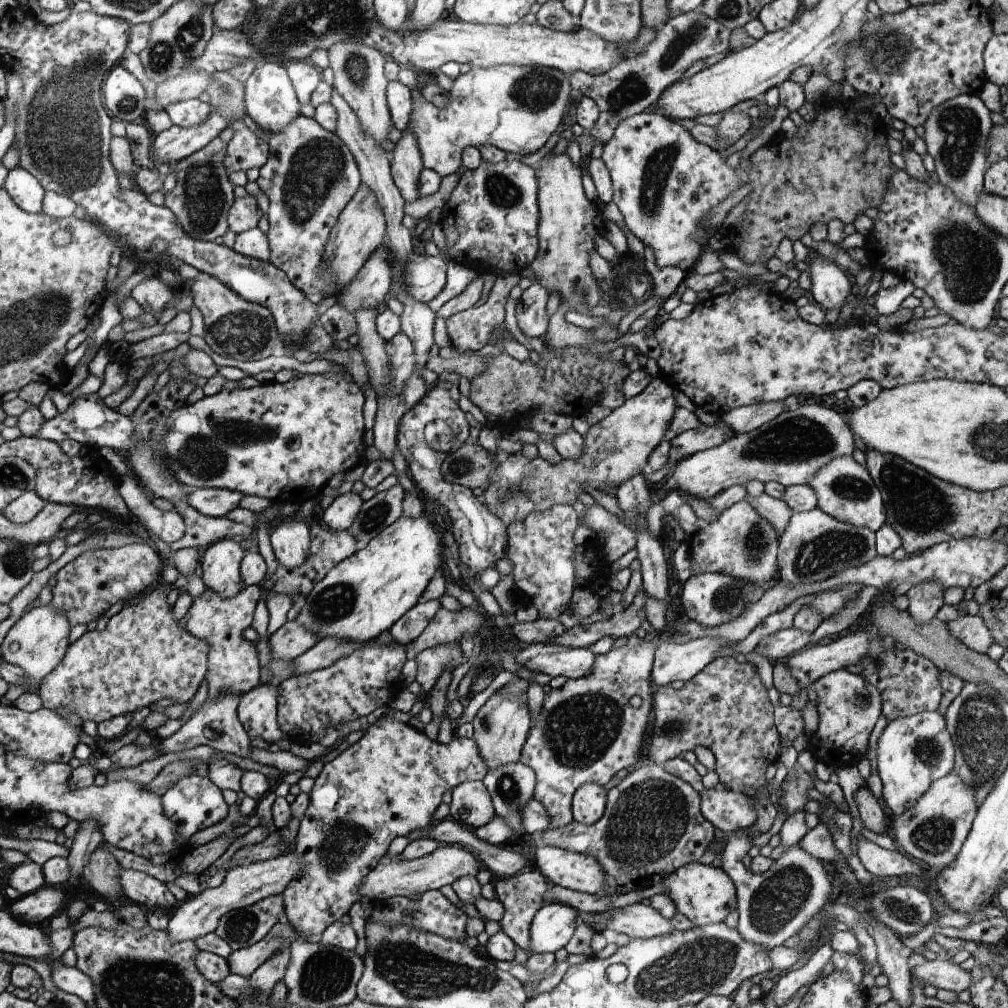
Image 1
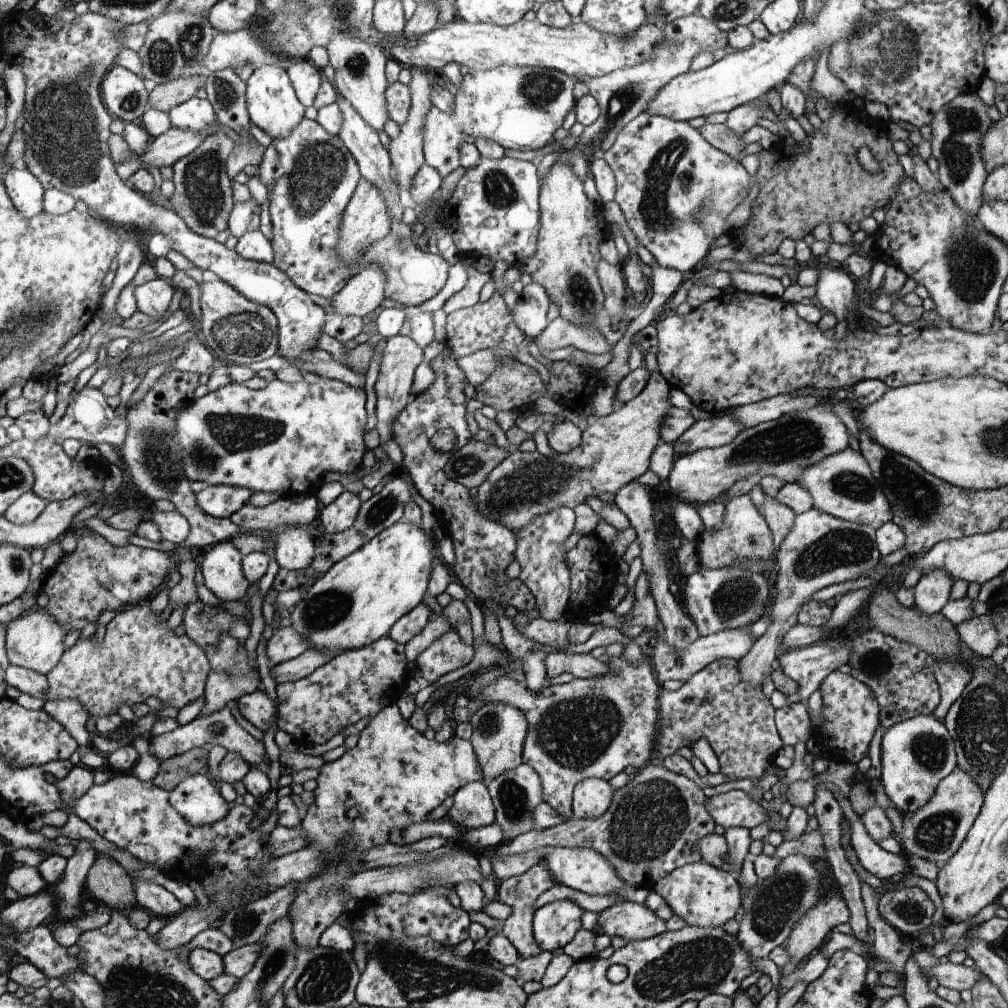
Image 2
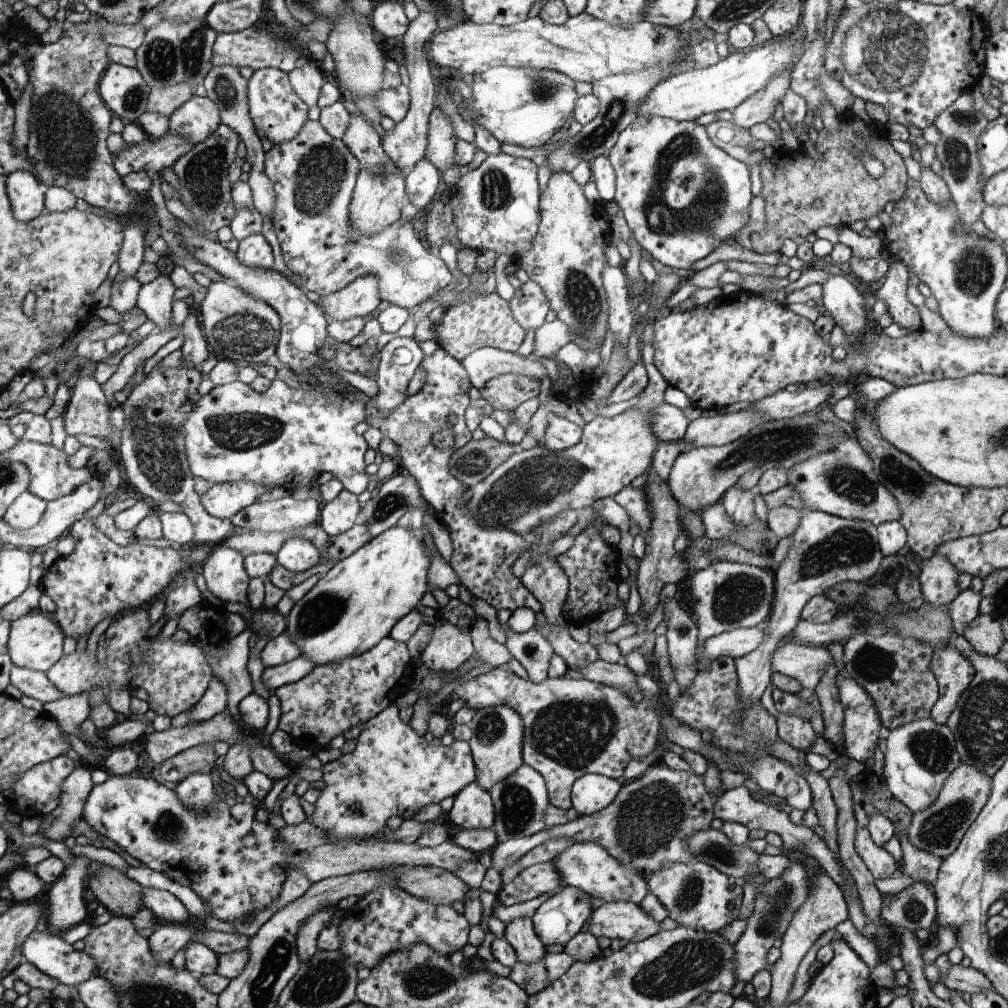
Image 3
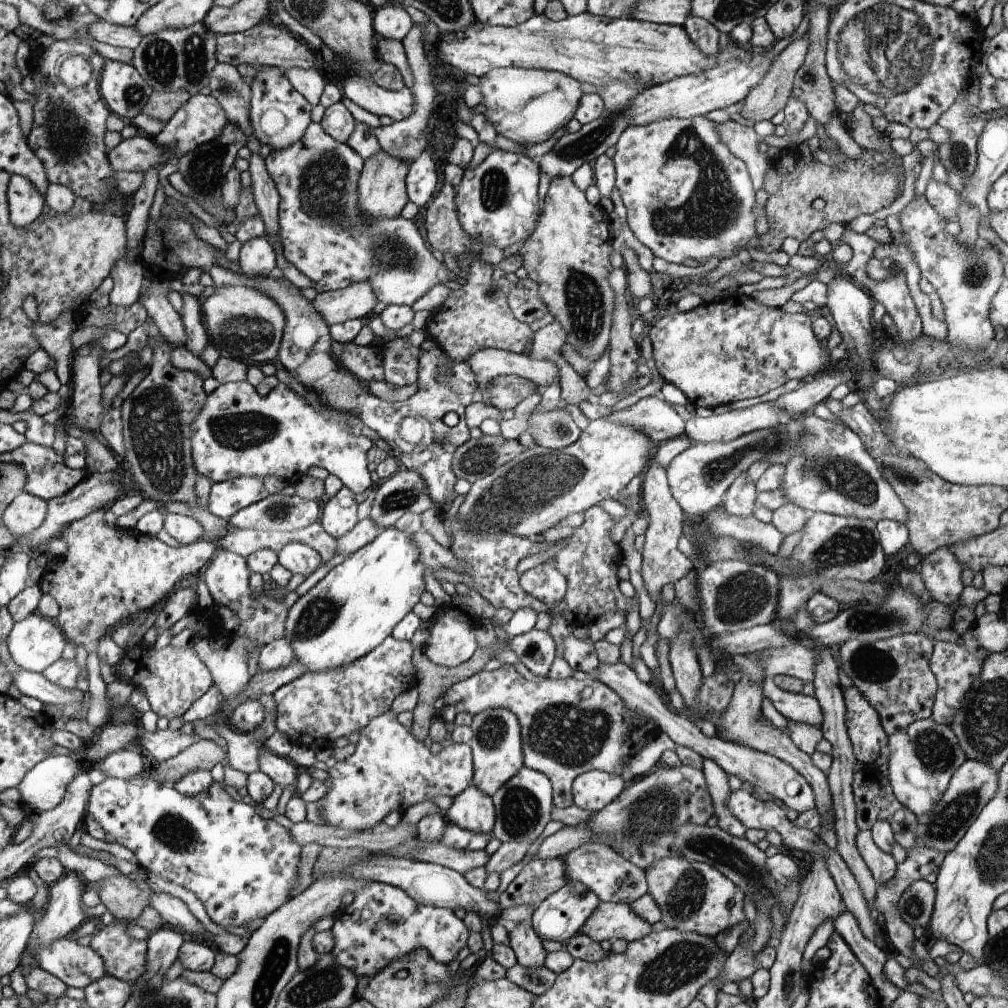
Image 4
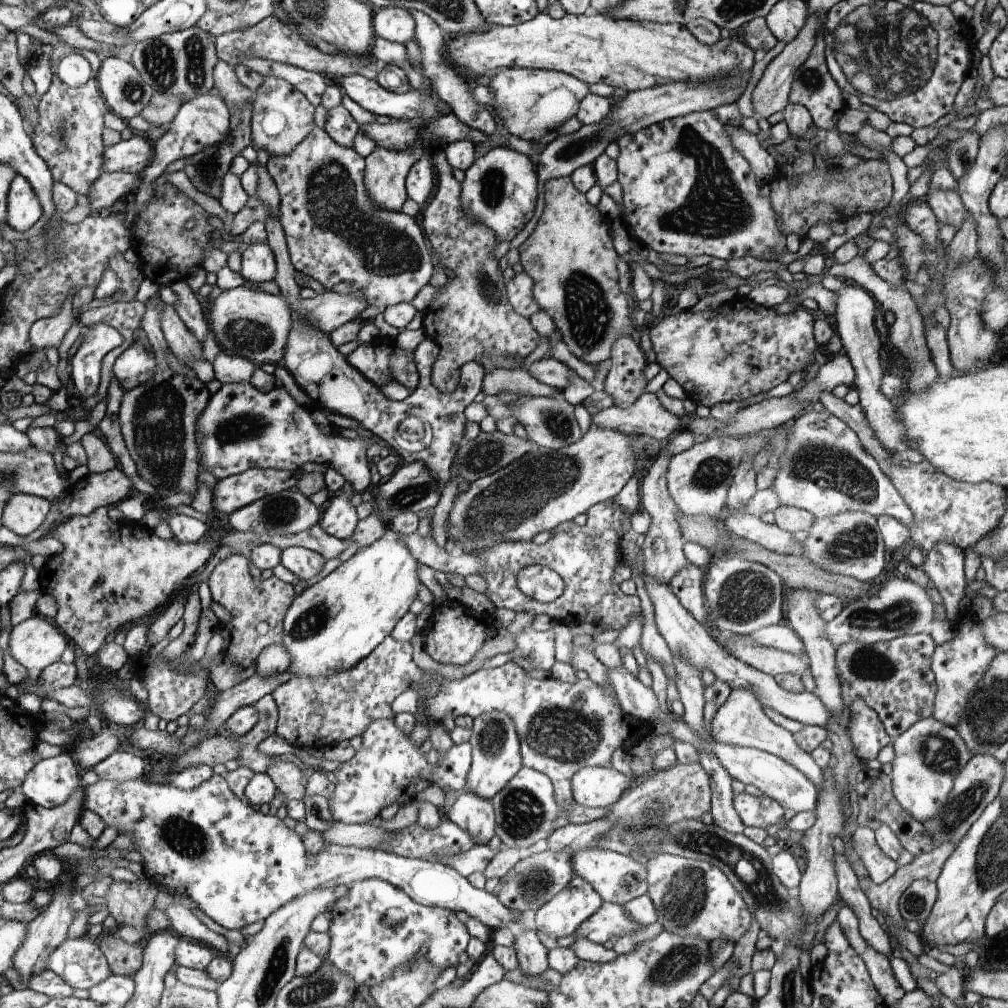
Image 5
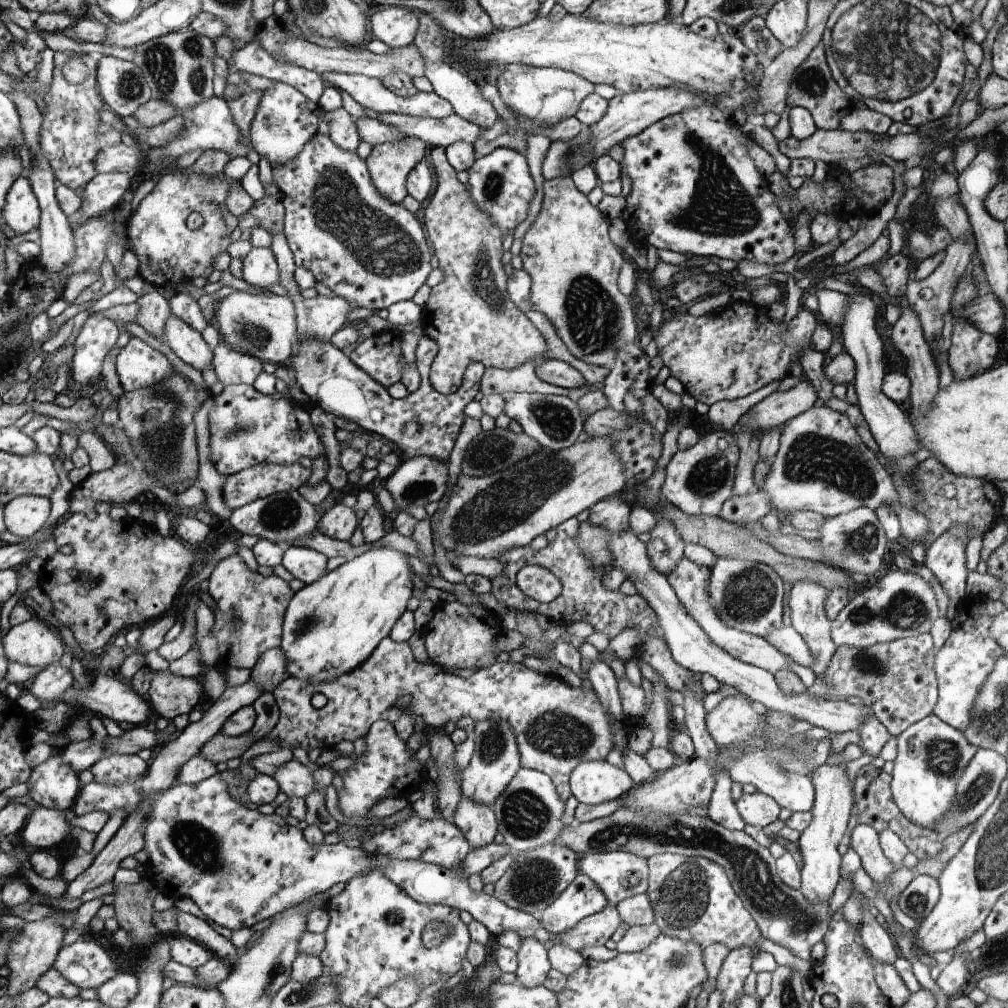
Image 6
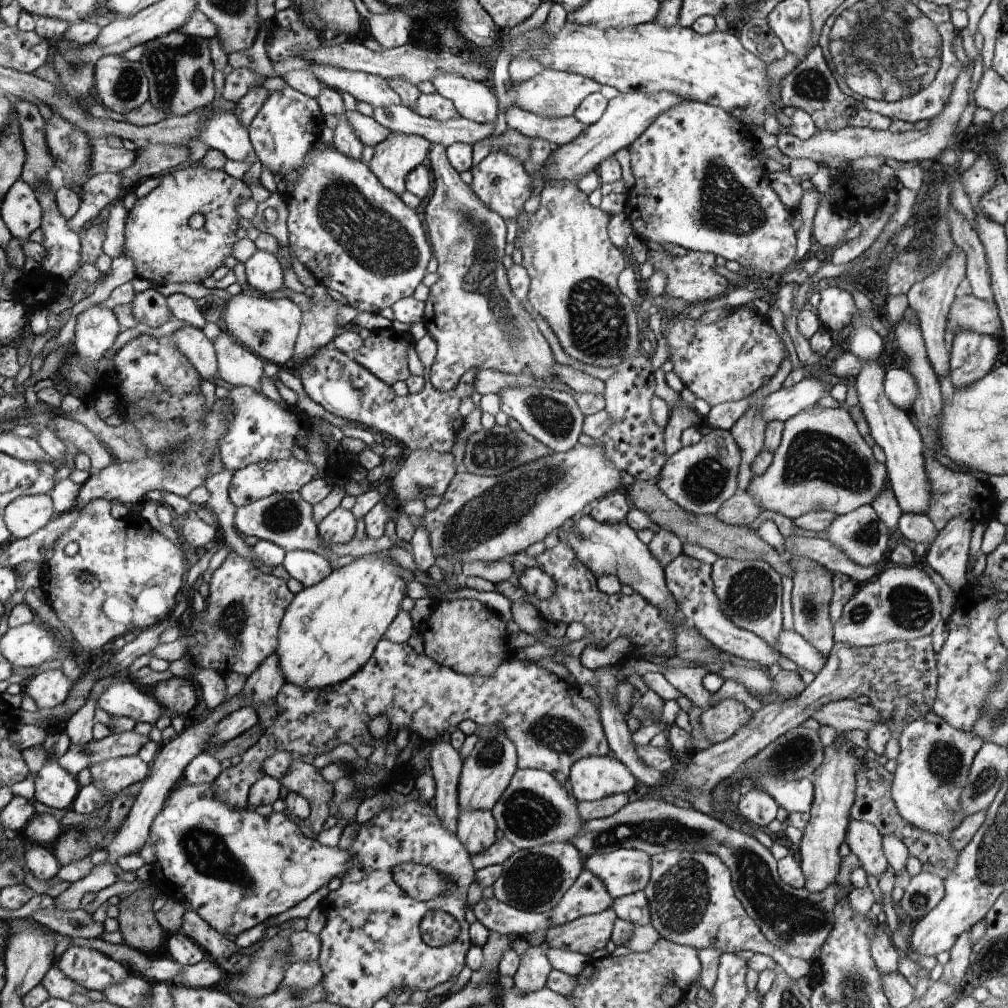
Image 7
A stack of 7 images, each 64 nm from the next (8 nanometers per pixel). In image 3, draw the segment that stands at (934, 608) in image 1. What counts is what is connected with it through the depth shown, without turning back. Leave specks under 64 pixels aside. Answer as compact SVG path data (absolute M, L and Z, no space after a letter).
M935 553L919 561L919 565L918 580L925 604L932 607L948 606L960 593L958 570L953 568L948 558Z

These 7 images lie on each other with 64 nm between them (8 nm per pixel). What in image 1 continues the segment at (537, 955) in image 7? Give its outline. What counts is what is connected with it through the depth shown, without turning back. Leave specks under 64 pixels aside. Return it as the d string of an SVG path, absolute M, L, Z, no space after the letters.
M532 868L523 873L510 876L510 878L497 878L493 880L494 892L500 904L504 906L504 918L500 920L501 931L507 934L515 943L532 954L531 944L531 924L535 918L535 914L542 908L543 899L546 897L547 891L550 889L550 882L544 876L543 872Z

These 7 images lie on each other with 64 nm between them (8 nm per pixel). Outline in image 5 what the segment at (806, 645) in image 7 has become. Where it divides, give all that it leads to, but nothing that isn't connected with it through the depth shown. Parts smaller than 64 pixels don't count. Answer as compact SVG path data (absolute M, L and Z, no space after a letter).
M786 622L779 626L767 626L766 630L760 630L750 635L754 642L760 642L764 646L777 647L792 654L807 654L802 639Z

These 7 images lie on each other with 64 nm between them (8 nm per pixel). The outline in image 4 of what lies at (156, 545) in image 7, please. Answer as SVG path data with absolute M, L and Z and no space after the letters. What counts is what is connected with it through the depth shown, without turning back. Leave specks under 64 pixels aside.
M104 509L94 511L62 530L60 537L67 542L68 550L61 557L54 556L48 560L38 582L41 592L51 594L59 604L60 612L54 620L63 627L68 640L77 646L84 646L88 652L97 651L104 634L110 632L115 624L131 616L147 614L159 604L158 600L164 602L164 596L170 594L182 576L194 574L202 566L206 567L214 554L214 544L210 541L200 539L200 542L179 548L171 547L157 537L142 534L135 529L124 530L118 526L109 526L104 520L105 513Z

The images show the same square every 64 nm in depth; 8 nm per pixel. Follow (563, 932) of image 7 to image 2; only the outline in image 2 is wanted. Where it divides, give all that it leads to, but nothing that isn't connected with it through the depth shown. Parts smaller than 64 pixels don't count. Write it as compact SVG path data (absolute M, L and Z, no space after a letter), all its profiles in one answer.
M624 901L600 912L593 933L619 936L626 942L656 936L665 930L665 921L643 904Z

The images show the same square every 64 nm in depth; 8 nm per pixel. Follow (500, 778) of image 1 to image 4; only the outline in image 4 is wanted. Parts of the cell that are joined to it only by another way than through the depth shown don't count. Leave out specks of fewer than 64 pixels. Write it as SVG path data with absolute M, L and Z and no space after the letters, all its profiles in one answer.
M526 765L491 797L494 799L497 812L492 835L502 843L533 843L543 834L546 824L552 820L552 814L555 812L554 788L551 779Z

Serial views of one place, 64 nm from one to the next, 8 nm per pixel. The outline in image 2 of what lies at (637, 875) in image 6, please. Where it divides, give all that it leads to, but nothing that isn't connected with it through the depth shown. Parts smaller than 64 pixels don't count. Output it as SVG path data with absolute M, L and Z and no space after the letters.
M554 847L542 862L551 871L555 882L592 896L616 896L626 898L626 901L643 904L650 896L650 891L644 886L626 884L620 878L616 868L604 858L603 854L594 848Z

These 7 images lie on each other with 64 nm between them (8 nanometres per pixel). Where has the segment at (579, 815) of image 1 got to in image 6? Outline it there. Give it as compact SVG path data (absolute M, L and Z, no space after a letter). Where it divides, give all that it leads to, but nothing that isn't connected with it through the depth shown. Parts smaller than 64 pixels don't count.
M582 760L571 774L571 795L579 803L598 806L629 793L635 780L624 768L607 760Z

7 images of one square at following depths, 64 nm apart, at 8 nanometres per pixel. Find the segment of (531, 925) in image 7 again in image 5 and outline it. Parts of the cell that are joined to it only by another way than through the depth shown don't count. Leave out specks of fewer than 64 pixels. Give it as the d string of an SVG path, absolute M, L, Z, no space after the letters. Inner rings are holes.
M70 753L37 762L27 774L21 792L33 807L53 809L68 802L68 798L79 788L81 772ZM213 774L206 782L202 782L200 786L196 788L190 788L190 790L184 790L172 786L170 783L160 782L158 784L151 783L144 778L130 779L124 782L118 782L115 780L99 780L95 784L87 786L84 790L84 810L92 810L96 812L102 820L105 822L105 826L116 826L119 834L132 834L132 840L136 844L136 850L140 852L142 856L143 868L148 880L161 880L166 884L166 891L175 890L176 892L184 892L187 896L192 898L199 909L217 922L230 930L241 929L248 924L253 924L257 920L264 920L275 913L276 910L280 910L282 906L287 905L288 902L295 901L296 898L302 898L306 894L310 894L312 890L330 888L331 886L337 886L345 884L349 886L355 881L366 880L366 878L382 878L386 884L390 884L394 888L398 888L402 894L410 896L418 903L419 906L424 907L440 907L449 909L452 912L458 910L464 910L470 917L480 920L482 924L485 924L492 932L498 930L498 928L504 928L510 922L522 922L522 914L518 909L510 909L508 906L504 906L500 899L494 894L486 892L484 889L474 888L467 878L464 878L457 870L450 866L446 866L444 863L438 861L427 861L416 857L404 857L397 854L389 853L380 849L362 849L352 846L340 846L338 844L325 844L324 848L312 858L312 862L306 858L306 852L304 852L304 844L300 840L300 834L295 829L287 827L283 820L279 820L276 815L264 815L260 811L254 810L250 805L244 804L242 800L228 787L228 783L223 776Z

